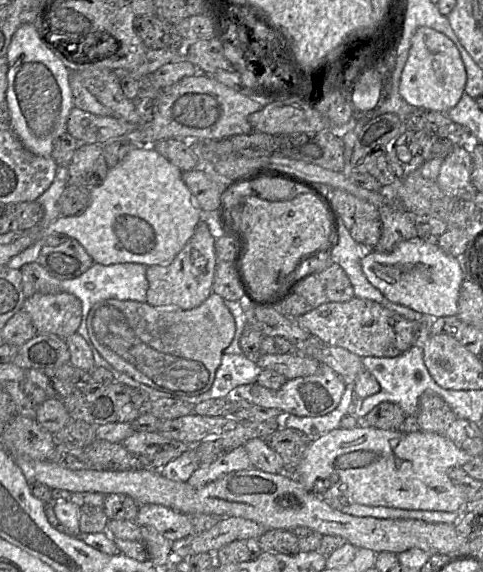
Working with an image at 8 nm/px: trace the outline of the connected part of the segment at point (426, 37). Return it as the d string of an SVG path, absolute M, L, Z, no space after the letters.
M419 27L411 39L403 68L399 93L415 109L446 113L461 99L466 85L466 70L454 43L444 34L429 27Z

